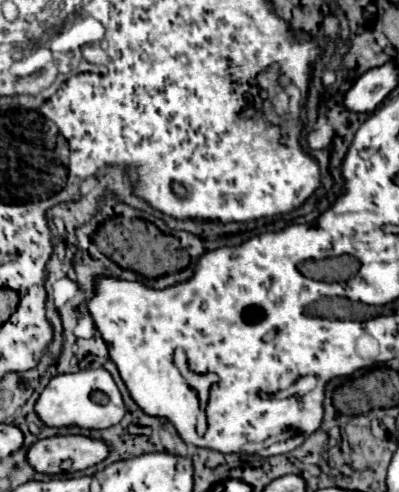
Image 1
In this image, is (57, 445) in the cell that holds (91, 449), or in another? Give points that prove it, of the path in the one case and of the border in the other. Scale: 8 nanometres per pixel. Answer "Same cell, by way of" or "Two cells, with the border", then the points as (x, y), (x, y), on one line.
Same cell, by way of (70, 446)

